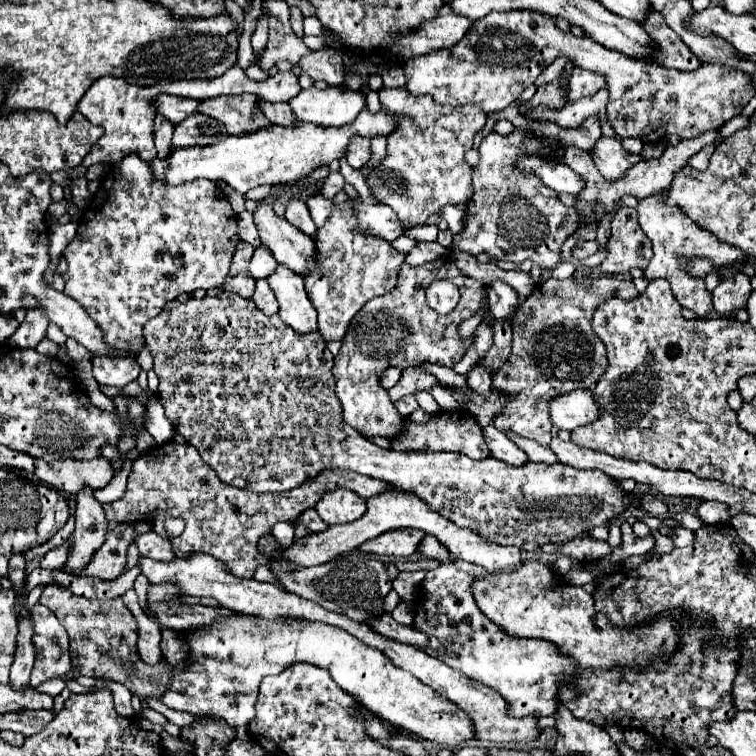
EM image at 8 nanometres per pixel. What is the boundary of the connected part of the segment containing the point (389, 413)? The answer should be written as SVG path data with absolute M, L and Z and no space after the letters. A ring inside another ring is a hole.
M448 257L430 261L420 267L410 267L404 263L396 289L386 295L370 299L354 315L354 321L350 321L348 325L340 353L334 359L332 373L336 377L336 395L342 403L344 421L368 439L370 437L394 439L402 431L404 423L394 403L390 401L386 389L382 389L380 385L382 371L388 367L406 369L410 365L408 359L412 359L412 365L436 363L444 367L454 367L454 363L464 357L466 349L470 347L470 341L474 341L472 335L466 339L460 337L458 331L460 323L480 313L482 303L484 303L484 317L488 317L486 287L482 285L482 301L480 301L480 283L464 277L462 271L452 263L454 261ZM434 279L450 279L460 287L462 299L458 307L448 315L440 315L426 305L424 289Z

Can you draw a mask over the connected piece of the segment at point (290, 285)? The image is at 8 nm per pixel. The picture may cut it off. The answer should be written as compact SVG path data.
M278 265L278 269L268 277L268 283L280 303L278 315L284 323L288 323L296 333L318 331L316 309L310 303L304 289L304 279L298 273Z

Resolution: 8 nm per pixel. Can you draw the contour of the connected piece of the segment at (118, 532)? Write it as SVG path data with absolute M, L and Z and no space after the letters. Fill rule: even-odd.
M122 523L108 531L106 543L94 553L92 563L82 571L84 575L100 577L102 581L114 581L126 569L127 550L133 542L134 525Z

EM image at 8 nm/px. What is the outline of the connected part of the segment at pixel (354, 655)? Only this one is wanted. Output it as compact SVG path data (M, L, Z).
M232 615L232 617L222 619L222 631L218 631L216 627L192 631L188 633L186 641L192 651L192 657L188 659L190 663L186 671L172 669L174 679L170 681L170 689L160 699L170 709L188 711L192 715L216 715L224 719L230 727L248 725L256 715L254 705L258 697L258 685L262 683L262 679L266 675L278 675L294 663L310 663L310 665L328 669L332 679L344 691L358 697L374 715L378 715L384 721L390 721L394 727L402 731L408 731L420 739L440 743L442 747L448 747L448 749L458 749L462 741L468 741L474 737L474 725L462 709L458 709L452 701L446 701L444 697L440 697L434 689L426 687L412 673L406 673L404 669L398 669L396 665L392 665L388 657L380 653L378 649L370 649L368 645L360 643L350 633L344 633L338 627L312 623L312 621L284 623L284 621L264 621L252 615Z

